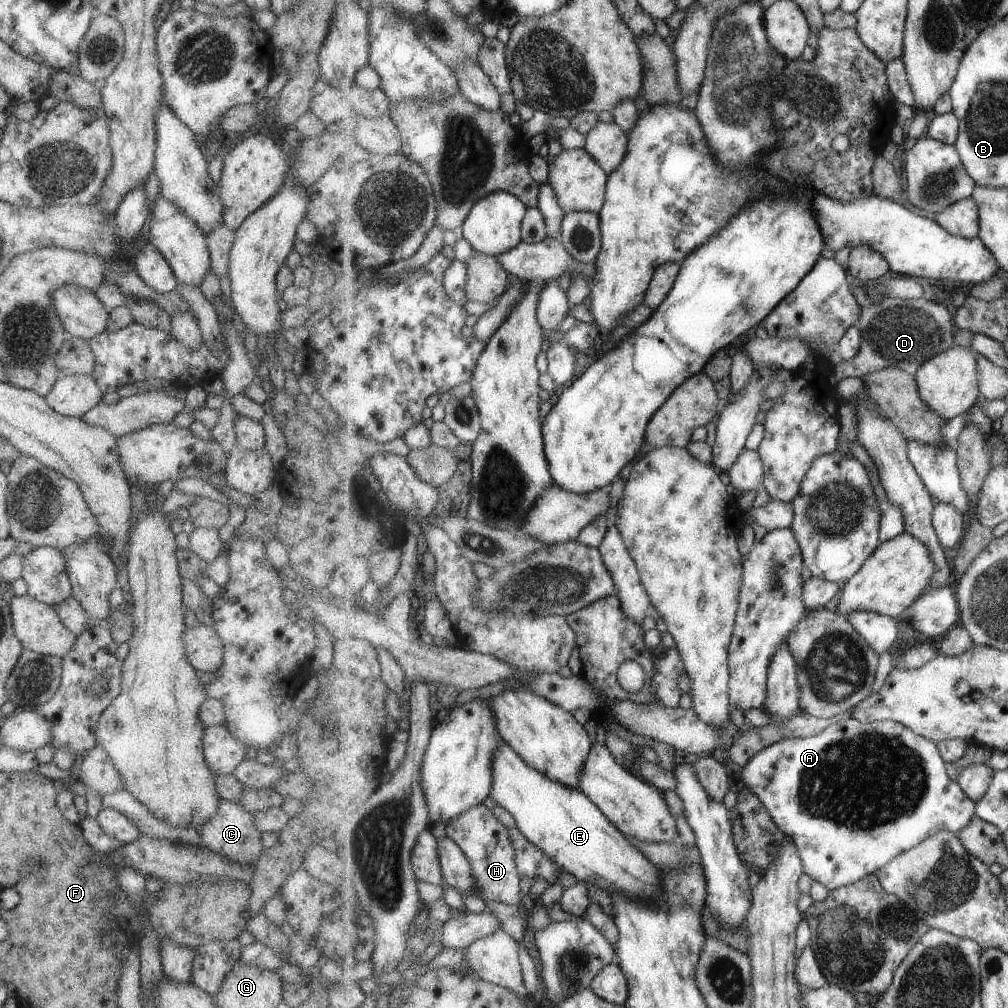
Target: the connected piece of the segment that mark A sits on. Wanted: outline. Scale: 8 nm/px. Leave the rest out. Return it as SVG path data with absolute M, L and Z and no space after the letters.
M849 718L832 723L817 736L783 738L763 748L750 758L741 770L740 780L753 794L761 798L763 804L770 810L773 820L776 820L777 826L797 844L801 860L803 860L803 866L805 866L805 874L809 875L812 880L820 882L829 892L842 886L855 884L861 878L877 873L883 866L887 866L893 858L897 858L899 854L919 846L923 840L935 836L937 832L946 830L958 833L959 830L971 824L971 820L973 820L977 810L976 802L967 796L967 793L958 782L951 780L951 775L947 772L947 762L943 760L943 756L941 756L941 752L937 748L937 743L917 734L909 726L891 720L864 723L855 718Z

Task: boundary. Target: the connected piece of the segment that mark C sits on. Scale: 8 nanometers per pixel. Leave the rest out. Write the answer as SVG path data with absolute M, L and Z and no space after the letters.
M219 799L215 814L207 822L203 822L198 833L202 847L206 847L215 854L221 854L223 858L233 860L237 864L254 864L263 849L252 814L245 812L236 801Z

